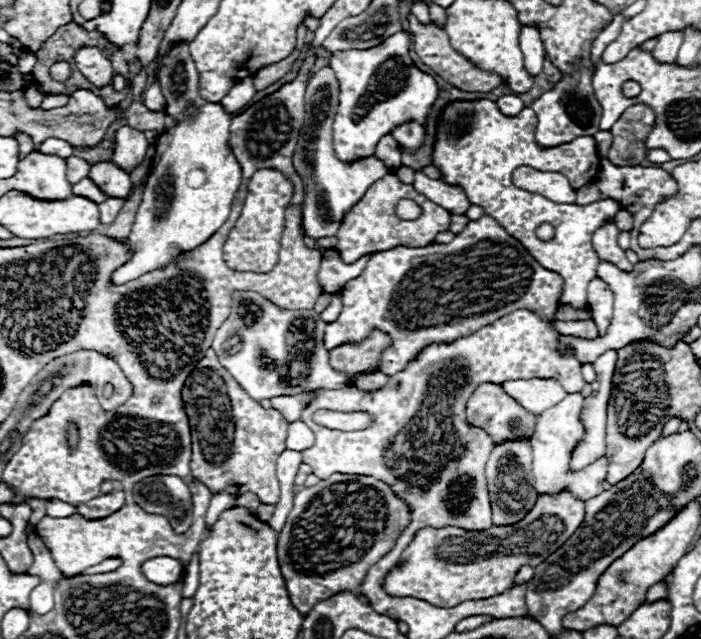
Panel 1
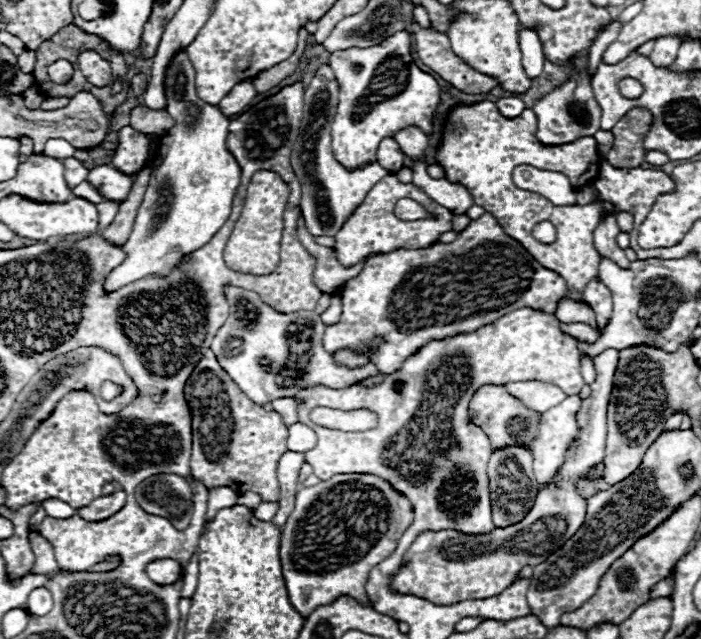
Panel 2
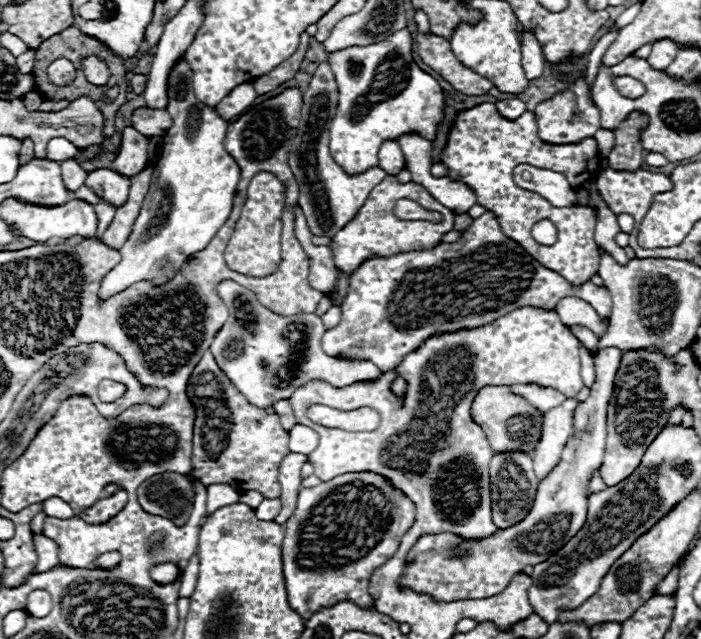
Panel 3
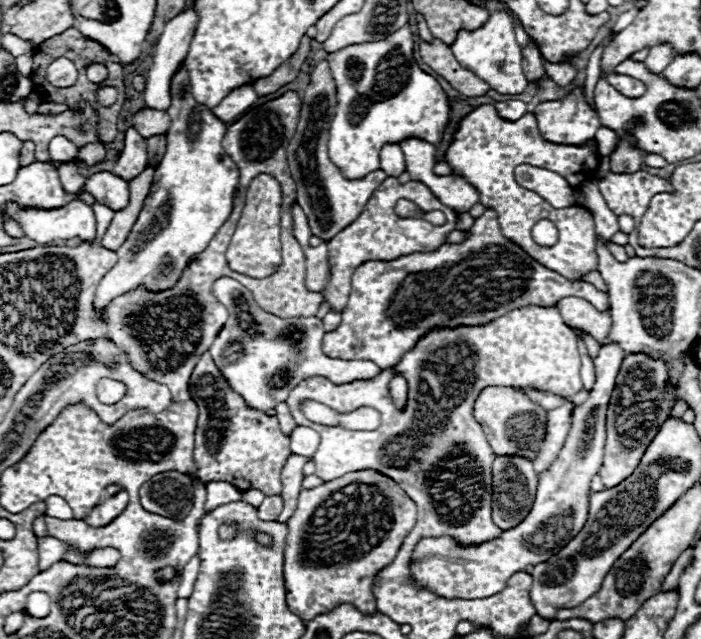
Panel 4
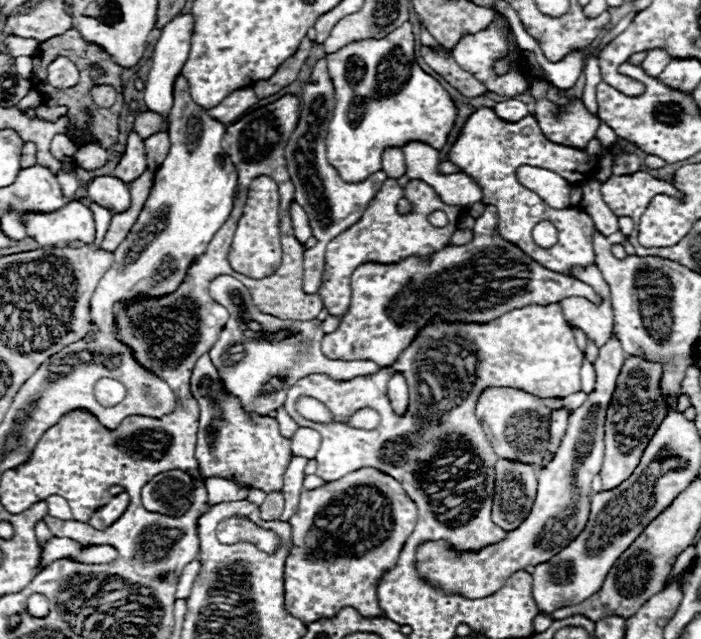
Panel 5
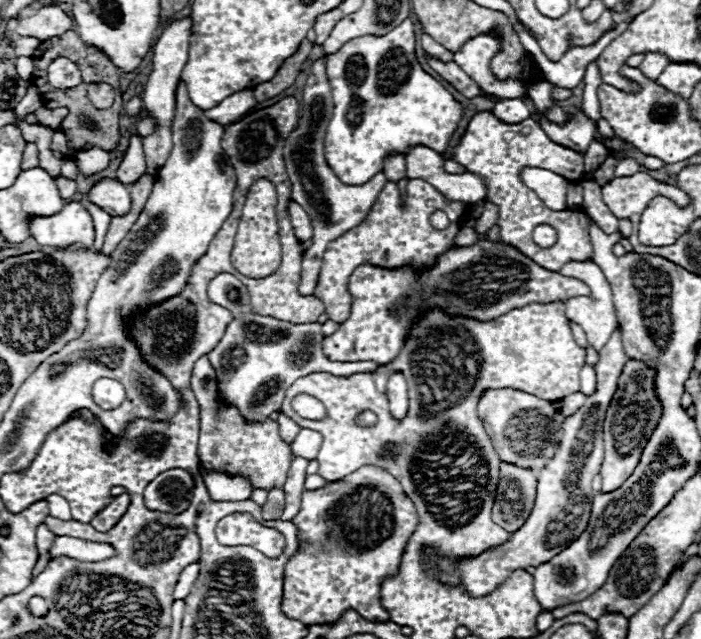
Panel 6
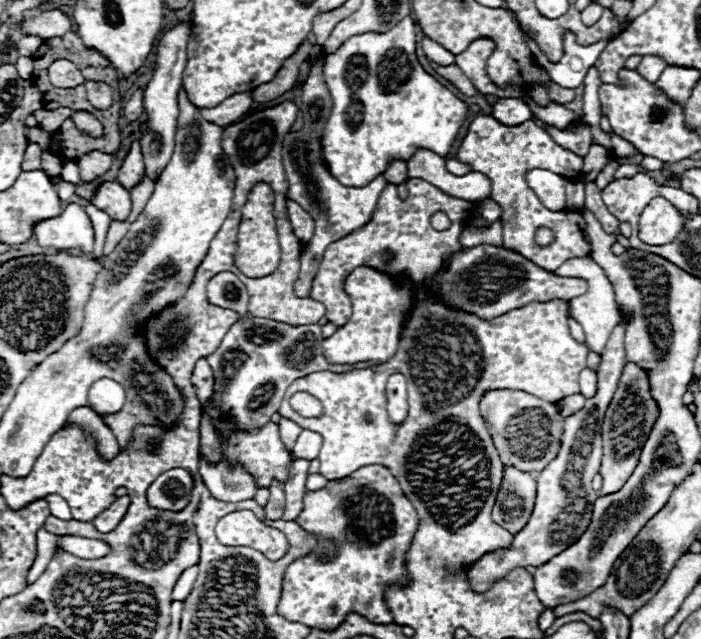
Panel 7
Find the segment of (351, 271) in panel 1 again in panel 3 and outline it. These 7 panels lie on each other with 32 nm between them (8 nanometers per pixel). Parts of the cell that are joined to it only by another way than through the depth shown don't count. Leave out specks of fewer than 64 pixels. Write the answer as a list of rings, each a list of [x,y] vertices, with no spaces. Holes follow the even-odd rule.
[[[318,246],[318,250],[306,250],[310,260],[309,285],[323,293],[329,292],[336,280],[336,268],[330,248]]]

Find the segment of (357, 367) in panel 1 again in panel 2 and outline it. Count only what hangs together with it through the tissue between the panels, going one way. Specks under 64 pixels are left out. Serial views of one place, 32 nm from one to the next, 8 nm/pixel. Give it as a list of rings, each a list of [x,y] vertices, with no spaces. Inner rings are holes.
[[[340,350],[334,354],[334,360],[338,360],[340,364],[350,364],[350,366],[362,366],[362,364],[368,364],[370,358],[368,356],[356,356],[348,350]]]

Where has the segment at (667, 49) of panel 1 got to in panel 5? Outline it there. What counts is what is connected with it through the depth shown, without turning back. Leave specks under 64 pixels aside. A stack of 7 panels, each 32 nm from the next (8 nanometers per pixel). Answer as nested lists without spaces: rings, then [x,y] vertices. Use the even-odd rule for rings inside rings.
[[[654,50],[654,52],[648,52],[648,56],[646,56],[644,62],[642,62],[642,68],[646,70],[648,76],[660,76],[662,68],[666,68],[666,64],[668,64],[670,60],[672,60],[672,58],[668,56],[668,52]]]

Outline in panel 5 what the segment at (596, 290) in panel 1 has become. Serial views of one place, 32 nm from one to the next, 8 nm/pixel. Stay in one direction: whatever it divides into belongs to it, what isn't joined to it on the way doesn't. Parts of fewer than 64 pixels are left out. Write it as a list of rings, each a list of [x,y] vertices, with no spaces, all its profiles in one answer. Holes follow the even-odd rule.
[[[486,204],[484,214],[476,218],[472,228],[474,240],[466,246],[446,246],[438,254],[430,256],[428,260],[410,258],[402,264],[382,266],[382,264],[362,264],[350,276],[350,308],[346,318],[340,322],[338,330],[326,334],[322,340],[322,352],[332,360],[374,360],[380,368],[394,362],[400,352],[410,344],[416,336],[418,328],[430,320],[432,314],[440,314],[442,318],[454,320],[476,320],[476,322],[490,322],[514,308],[522,308],[528,304],[554,304],[568,296],[584,296],[592,302],[598,302],[594,290],[570,276],[556,274],[548,268],[542,268],[530,256],[526,256],[518,246],[502,240],[496,232],[498,228],[498,212],[494,206]]]

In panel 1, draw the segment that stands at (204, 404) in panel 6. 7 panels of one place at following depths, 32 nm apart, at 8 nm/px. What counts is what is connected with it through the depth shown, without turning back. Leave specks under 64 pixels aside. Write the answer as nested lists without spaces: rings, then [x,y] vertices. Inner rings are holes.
[[[212,348],[186,380],[182,400],[192,428],[192,476],[212,492],[228,490],[236,496],[254,492],[264,504],[276,504],[280,498],[276,460],[286,450],[288,434],[288,424],[282,414],[250,400],[226,368],[222,368]],[[230,422],[234,424],[228,428]],[[228,430],[232,430],[232,436]]]

